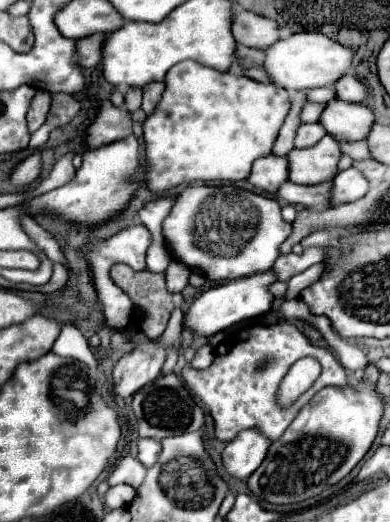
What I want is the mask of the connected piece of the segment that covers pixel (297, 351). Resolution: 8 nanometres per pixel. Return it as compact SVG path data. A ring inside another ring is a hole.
M278 322L272 326L252 324L232 328L226 334L224 342L216 346L216 360L210 368L196 370L188 366L184 368L181 377L210 410L216 422L216 436L226 442L230 442L242 430L248 428L258 428L270 440L278 440L284 434L284 430L292 424L300 408L308 404L318 390L326 386L348 384L346 370L340 368L340 362L328 350L310 344L310 340L290 322ZM306 356L312 356L322 364L322 374L314 382L314 386L298 398L298 402L294 402L290 408L280 408L276 404L276 390L280 386L280 380L286 376L286 372L296 360Z

